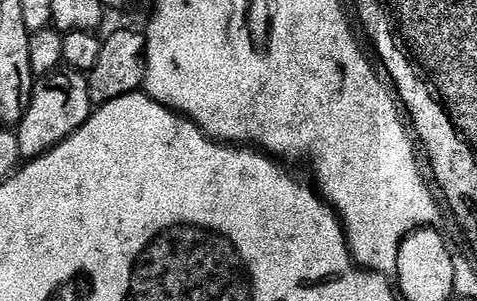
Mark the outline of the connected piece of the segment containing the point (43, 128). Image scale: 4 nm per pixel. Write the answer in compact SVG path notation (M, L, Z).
M63 68L57 73L37 78L28 111L16 127L23 158L33 159L44 155L52 147L68 139L68 135L72 135L89 119L92 112L89 87L87 74L77 73L74 69Z

